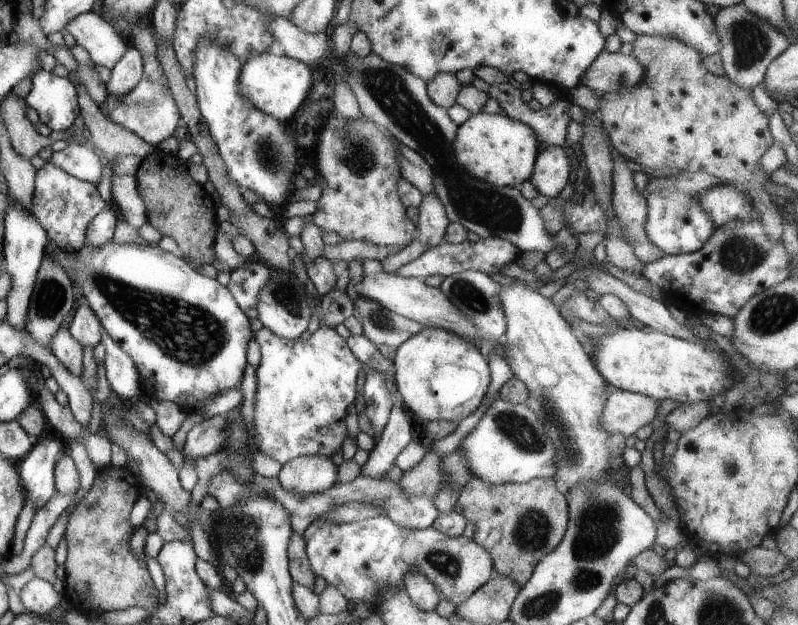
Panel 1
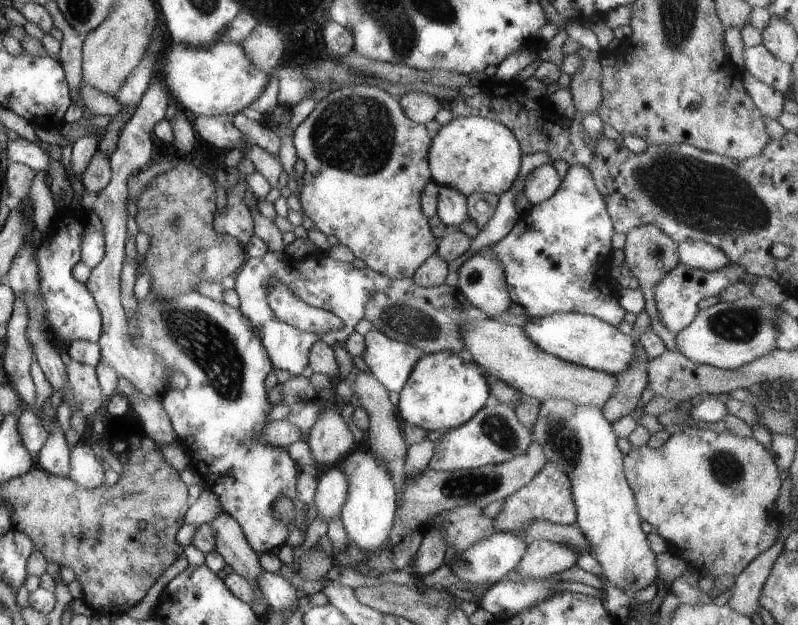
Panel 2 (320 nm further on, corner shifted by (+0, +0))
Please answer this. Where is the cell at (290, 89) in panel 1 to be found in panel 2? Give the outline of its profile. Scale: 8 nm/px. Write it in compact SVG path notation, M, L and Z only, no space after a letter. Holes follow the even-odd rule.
M169 41L160 56L161 75L177 107L191 117L235 115L252 104L265 91L268 74L256 68L241 44L214 41L205 47L191 47Z

